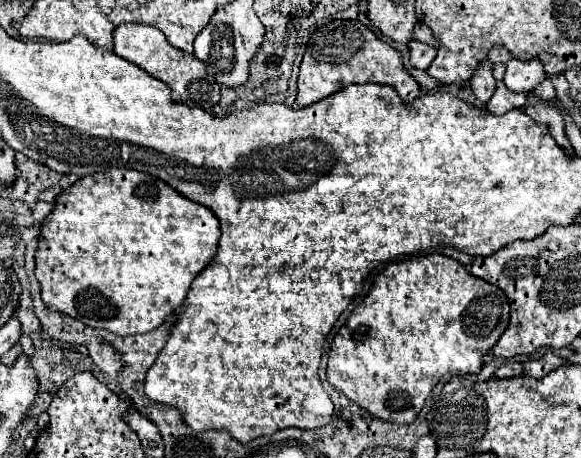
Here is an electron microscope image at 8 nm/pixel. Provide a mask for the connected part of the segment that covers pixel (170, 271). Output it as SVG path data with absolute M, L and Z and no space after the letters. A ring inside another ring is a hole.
M109 168L107 172L95 172L91 176L83 176L73 186L69 186L67 190L63 190L55 198L53 212L41 224L39 250L35 254L35 276L41 284L41 300L53 312L67 314L75 320L81 320L87 326L103 328L103 330L109 330L109 332L119 334L119 336L151 332L165 322L165 316L171 316L177 310L177 306L183 304L187 290L191 286L191 280L197 278L197 274L209 266L213 254L217 252L219 234L221 234L219 222L217 222L217 218L211 210L207 210L205 206L201 206L197 202L187 200L185 196L181 196L179 192L175 192L171 186L167 186L165 182L161 182L155 176L149 176L145 172L137 172L137 170L131 170L131 168ZM41 238L47 244L47 256L45 256L47 262L41 262Z

